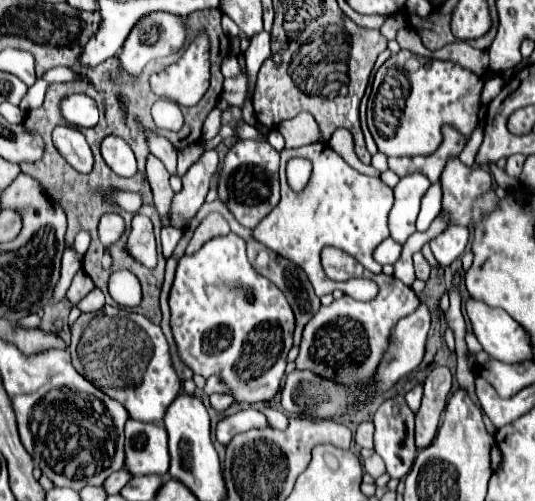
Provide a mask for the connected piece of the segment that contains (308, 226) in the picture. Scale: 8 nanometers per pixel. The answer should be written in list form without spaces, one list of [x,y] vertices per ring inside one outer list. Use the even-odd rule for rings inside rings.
[[[312,143],[298,149],[282,149],[280,185],[282,185],[280,203],[254,227],[252,235],[258,243],[266,245],[274,253],[302,267],[319,298],[332,294],[339,287],[337,282],[326,276],[320,263],[320,253],[326,245],[338,247],[344,253],[352,255],[372,273],[382,273],[382,265],[374,261],[372,251],[390,235],[388,213],[392,209],[394,193],[388,185],[384,185],[378,177],[368,177],[352,169],[326,143],[324,145]],[[290,157],[308,157],[314,163],[310,183],[302,193],[294,193],[286,183],[284,169]]]

